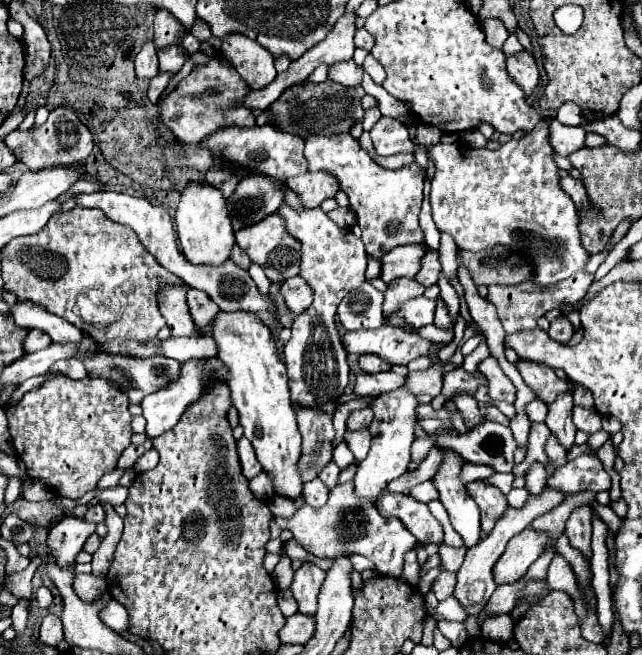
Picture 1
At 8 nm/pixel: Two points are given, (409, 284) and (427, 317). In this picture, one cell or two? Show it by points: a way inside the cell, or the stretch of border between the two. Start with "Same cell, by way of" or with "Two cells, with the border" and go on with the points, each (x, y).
Two cells, with the border (387, 320), (394, 316), (396, 312), (400, 312), (401, 305), (424, 295)

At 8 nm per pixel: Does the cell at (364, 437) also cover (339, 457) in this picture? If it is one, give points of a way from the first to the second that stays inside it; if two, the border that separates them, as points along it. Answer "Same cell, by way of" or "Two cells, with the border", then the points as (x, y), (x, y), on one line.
Two cells, with the border (343, 440), (348, 442), (349, 449), (353, 452), (356, 461)

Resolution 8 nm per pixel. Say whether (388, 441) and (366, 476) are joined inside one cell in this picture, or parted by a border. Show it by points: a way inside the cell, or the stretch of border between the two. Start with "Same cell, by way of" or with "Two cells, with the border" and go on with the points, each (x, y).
Same cell, by way of (373, 474)

